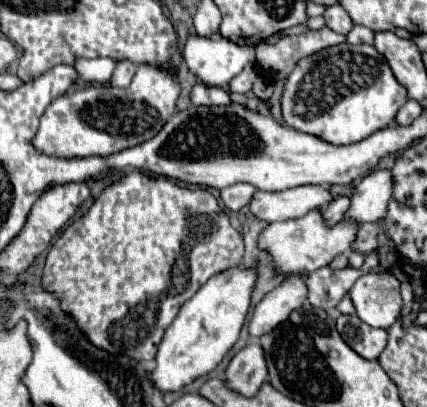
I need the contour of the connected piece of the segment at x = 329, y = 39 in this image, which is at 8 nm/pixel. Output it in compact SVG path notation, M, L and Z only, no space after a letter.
M324 26L320 30L310 30L306 34L288 36L276 44L262 42L256 46L256 60L260 62L262 76L270 80L286 78L300 58L340 42L344 42L344 36Z

